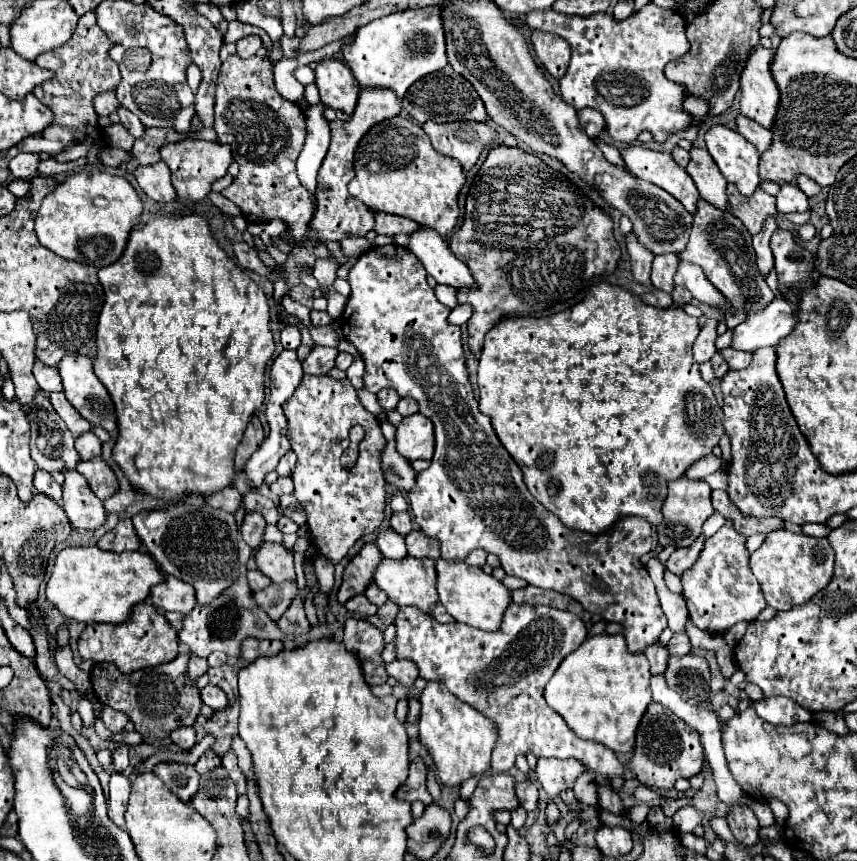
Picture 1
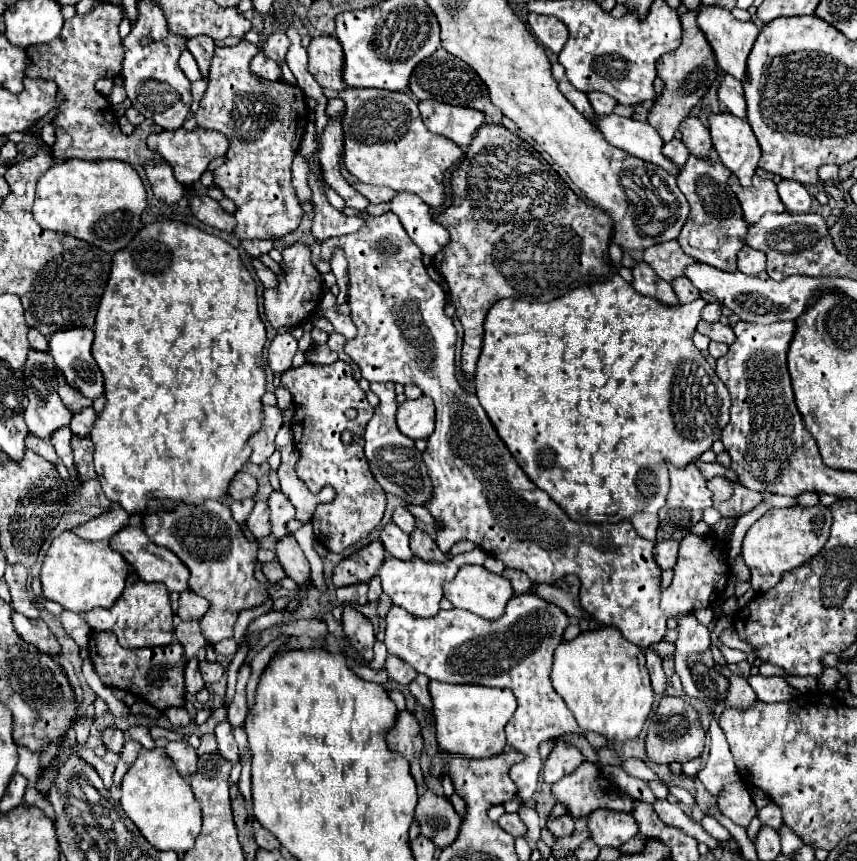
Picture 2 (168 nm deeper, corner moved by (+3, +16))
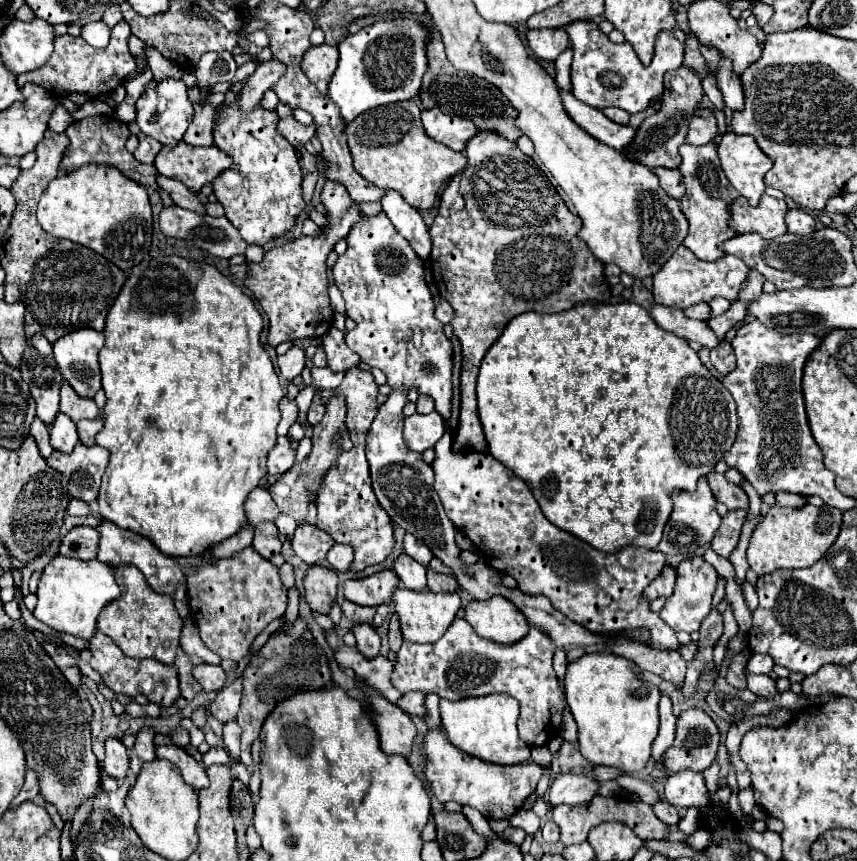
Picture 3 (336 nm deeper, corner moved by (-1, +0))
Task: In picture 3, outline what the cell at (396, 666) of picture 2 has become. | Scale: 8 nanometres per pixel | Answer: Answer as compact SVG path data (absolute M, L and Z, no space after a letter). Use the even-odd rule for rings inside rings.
M407 692L407 694L403 694L403 698L397 702L397 706L401 710L405 710L409 716L415 716L415 718L421 718L421 720L427 716L425 694L423 692Z

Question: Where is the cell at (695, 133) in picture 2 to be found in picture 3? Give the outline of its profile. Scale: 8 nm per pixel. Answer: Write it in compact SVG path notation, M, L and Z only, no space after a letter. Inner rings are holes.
M699 106L695 116L689 122L687 142L695 144L695 146L703 146L703 144L711 142L715 136L717 136L717 118L715 118L713 110Z

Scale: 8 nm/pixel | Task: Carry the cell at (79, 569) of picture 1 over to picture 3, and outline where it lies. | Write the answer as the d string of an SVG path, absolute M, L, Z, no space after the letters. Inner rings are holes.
M55 556L41 574L33 616L61 634L71 634L75 638L89 640L97 630L95 626L101 608L119 596L121 590L115 582L113 568L109 564L103 564L99 560L75 560Z

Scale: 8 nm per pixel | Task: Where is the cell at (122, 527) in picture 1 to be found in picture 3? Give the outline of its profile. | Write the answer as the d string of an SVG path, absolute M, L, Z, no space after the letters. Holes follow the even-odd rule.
M75 526L61 538L59 554L69 558L79 558L79 560L93 560L97 542L99 542L99 536L95 528Z

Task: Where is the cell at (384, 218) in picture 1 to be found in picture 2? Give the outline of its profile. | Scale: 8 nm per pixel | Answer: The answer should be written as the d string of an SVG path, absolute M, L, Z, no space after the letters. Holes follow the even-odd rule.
M345 168L341 170L343 172L343 176L347 178L347 182L355 188L355 190L359 190L371 204L383 204L383 202L391 202L393 198L395 198L395 190L391 190L391 188L383 188L383 186L371 186L371 184L361 184L359 180L355 180L355 176L351 176Z

